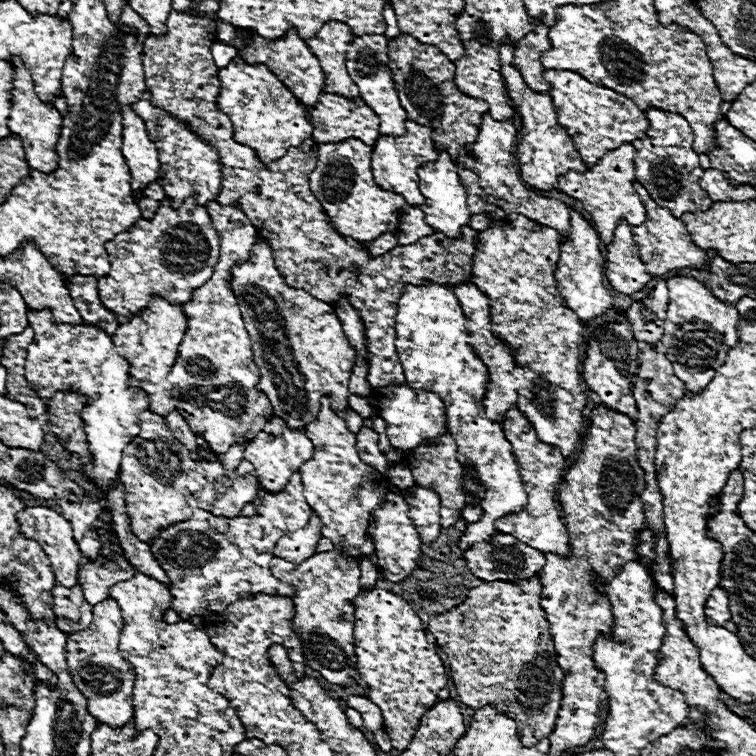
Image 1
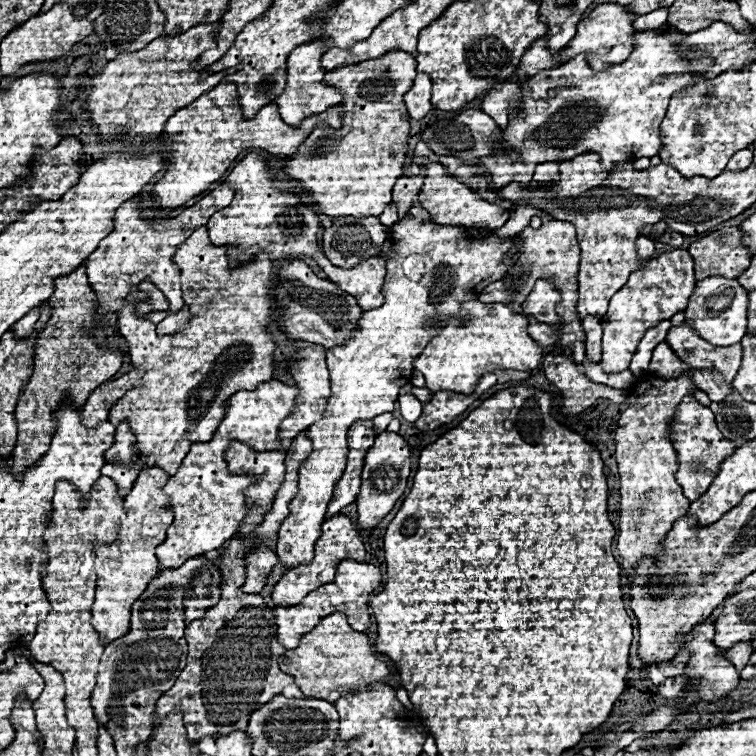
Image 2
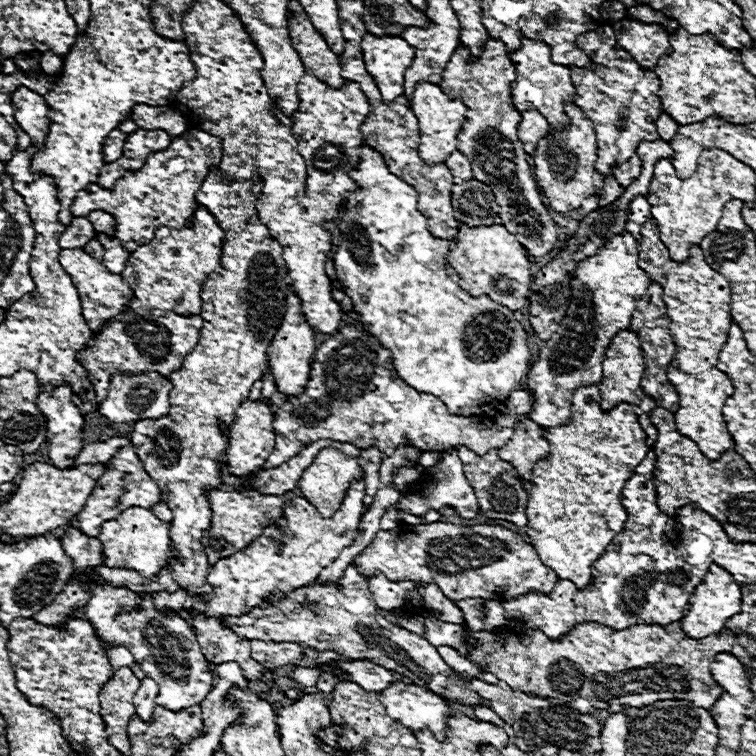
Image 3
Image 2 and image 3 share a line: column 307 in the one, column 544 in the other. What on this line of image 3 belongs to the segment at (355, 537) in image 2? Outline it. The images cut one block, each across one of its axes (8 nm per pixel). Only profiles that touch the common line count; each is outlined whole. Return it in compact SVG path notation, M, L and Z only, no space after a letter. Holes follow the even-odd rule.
M400 524L392 530L380 530L376 538L354 558L354 564L366 578L376 570L392 580L414 580L438 584L442 594L454 602L460 598L496 598L512 600L528 592L550 594L558 576L538 556L532 544L502 526L460 526L460 524Z

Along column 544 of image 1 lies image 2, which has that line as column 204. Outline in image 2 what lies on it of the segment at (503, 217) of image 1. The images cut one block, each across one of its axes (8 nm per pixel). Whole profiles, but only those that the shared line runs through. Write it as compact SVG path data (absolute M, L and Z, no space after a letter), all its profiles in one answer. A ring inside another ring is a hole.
M204 226L196 228L192 236L180 246L174 256L174 262L180 264L182 270L182 296L186 306L190 308L192 320L186 330L176 336L158 336L156 325L150 320L136 318L132 310L124 310L118 326L120 334L130 344L130 358L134 368L144 368L144 382L140 388L130 390L120 402L116 402L110 410L110 422L114 426L128 422L128 428L136 436L134 450L140 456L136 466L124 464L106 464L102 468L102 476L108 476L116 482L120 496L126 496L132 490L138 472L146 466L158 466L166 474L176 474L180 462L190 450L194 442L210 442L218 424L226 414L226 402L240 390L256 390L260 384L272 380L272 352L274 342L270 330L270 318L276 314L276 302L272 302L272 260L266 254L260 254L252 264L240 266L236 270L228 268L228 254L224 246L212 246L208 240L208 230Z

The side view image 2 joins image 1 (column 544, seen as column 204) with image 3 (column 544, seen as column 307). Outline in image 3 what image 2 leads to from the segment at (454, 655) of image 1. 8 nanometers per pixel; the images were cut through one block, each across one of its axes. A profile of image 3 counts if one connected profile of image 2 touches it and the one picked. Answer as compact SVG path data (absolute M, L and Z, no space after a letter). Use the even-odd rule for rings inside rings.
M524 418L516 426L514 438L506 442L502 448L498 448L498 456L514 466L526 488L532 484L532 470L536 462L546 458L548 452L550 452L550 444L544 438L542 428L528 418Z

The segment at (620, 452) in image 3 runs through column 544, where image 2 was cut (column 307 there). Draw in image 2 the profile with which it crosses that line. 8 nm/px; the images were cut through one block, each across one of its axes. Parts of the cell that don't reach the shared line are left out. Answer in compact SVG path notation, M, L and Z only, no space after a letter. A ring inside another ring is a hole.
M414 206L402 220L398 220L390 230L388 238L382 246L382 254L386 260L386 282L384 282L384 298L386 302L376 308L362 314L362 318L356 324L356 330L346 338L344 344L334 346L328 350L326 362L330 370L330 396L326 410L322 414L322 420L314 422L306 434L312 442L310 456L300 464L298 468L298 492L290 502L290 514L282 520L278 530L278 558L286 570L292 570L300 564L308 564L314 558L314 544L320 538L320 528L324 524L326 508L334 496L334 488L344 474L347 462L348 446L347 436L350 426L356 420L372 420L384 412L392 412L394 404L398 400L400 388L410 382L412 378L412 360L424 346L430 342L438 326L428 326L428 318L434 318L434 314L452 316L458 312L460 304L468 298L478 296L490 282L500 280L512 260L504 260L508 248L512 246L512 238L506 242L500 242L492 232L482 228L466 228L466 226L438 226L432 222L430 214Z

